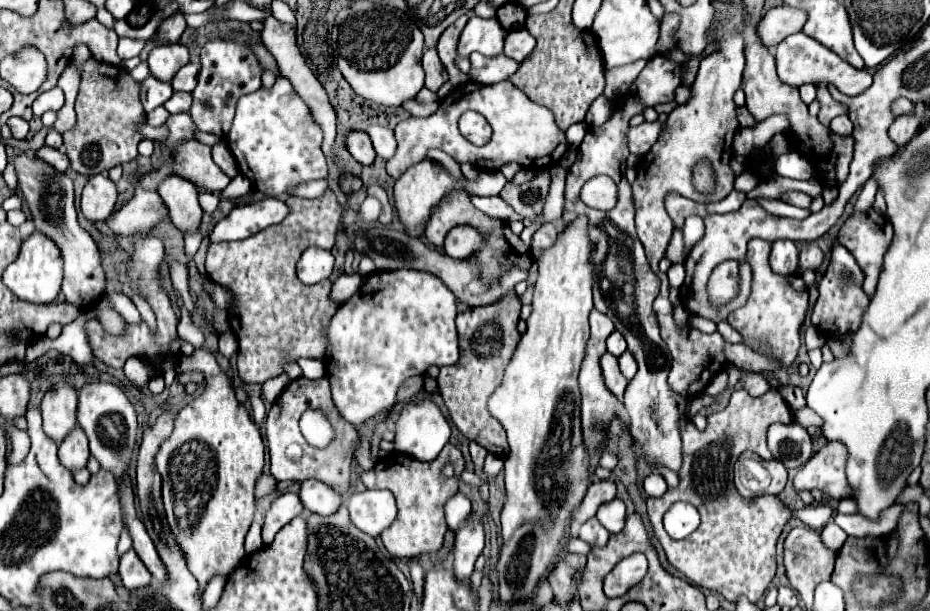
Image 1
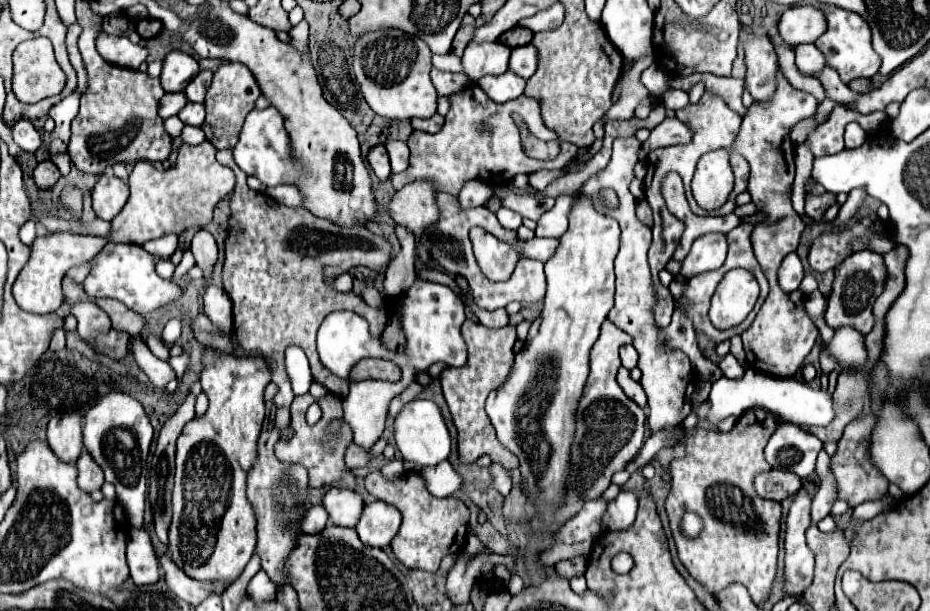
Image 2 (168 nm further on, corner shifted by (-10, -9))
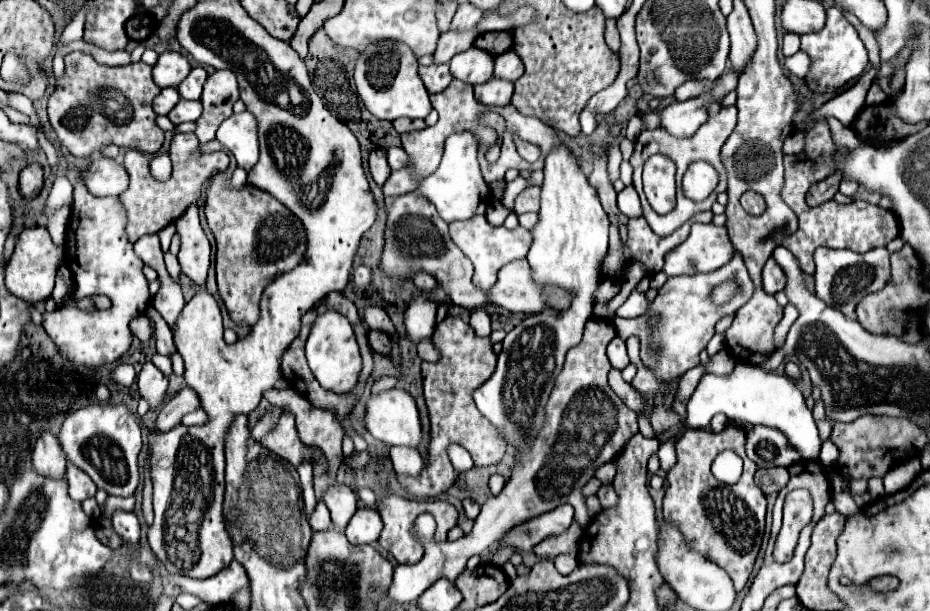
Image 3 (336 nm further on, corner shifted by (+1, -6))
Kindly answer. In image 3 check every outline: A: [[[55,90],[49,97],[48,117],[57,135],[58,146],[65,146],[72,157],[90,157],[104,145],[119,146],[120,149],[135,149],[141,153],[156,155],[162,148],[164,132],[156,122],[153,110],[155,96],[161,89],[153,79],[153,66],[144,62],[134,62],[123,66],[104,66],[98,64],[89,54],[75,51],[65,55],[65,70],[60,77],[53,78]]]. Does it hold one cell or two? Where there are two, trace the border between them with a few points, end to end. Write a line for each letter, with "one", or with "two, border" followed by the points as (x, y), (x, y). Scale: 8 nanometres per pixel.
A: one

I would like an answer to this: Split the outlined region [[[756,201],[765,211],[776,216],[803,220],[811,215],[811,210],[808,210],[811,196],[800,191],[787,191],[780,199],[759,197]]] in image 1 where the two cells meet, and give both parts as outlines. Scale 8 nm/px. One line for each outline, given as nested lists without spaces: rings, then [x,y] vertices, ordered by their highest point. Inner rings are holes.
[[[787,191],[781,196],[781,201],[793,204],[799,208],[808,209],[811,205],[811,196],[800,191]]]
[[[759,197],[756,201],[765,211],[776,216],[803,220],[811,215],[811,210],[799,208],[798,206],[793,206],[793,204],[787,204],[787,202],[781,201],[781,199]]]

